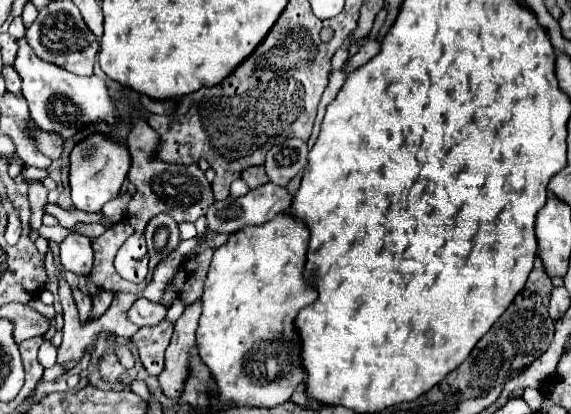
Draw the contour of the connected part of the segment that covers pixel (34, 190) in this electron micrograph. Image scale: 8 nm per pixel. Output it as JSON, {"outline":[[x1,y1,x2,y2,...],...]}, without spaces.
{"outline":[[40,182,30,184,28,198,30,198,30,206,32,206,32,218,30,218,32,230,38,230,42,226,42,216,44,216,42,206,46,206,46,196,48,196,48,190]]}

